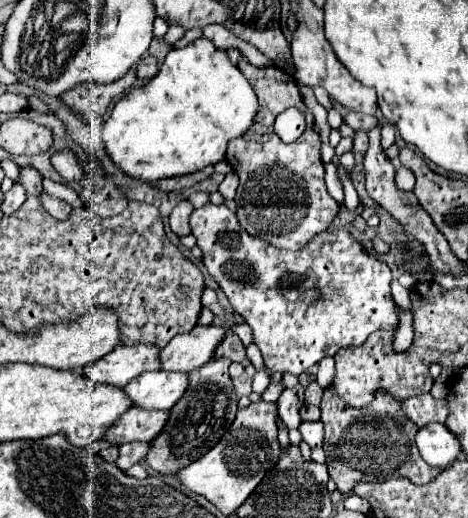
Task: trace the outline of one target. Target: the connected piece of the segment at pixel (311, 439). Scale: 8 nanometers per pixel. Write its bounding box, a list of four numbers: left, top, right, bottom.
[299,421,323,449]

